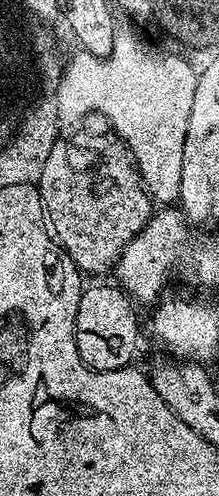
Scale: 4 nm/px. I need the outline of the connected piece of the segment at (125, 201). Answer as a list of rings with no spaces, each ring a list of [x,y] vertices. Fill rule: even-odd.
[[[100,113],[83,118],[81,129],[76,129],[68,138],[54,143],[46,158],[38,188],[44,204],[46,220],[61,250],[70,255],[81,274],[104,273],[115,266],[126,243],[134,239],[146,227],[154,212],[154,202],[144,187],[136,160],[128,150],[128,144],[113,131],[112,125]]]

